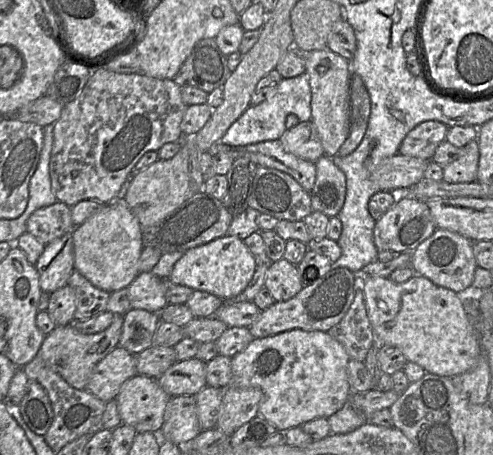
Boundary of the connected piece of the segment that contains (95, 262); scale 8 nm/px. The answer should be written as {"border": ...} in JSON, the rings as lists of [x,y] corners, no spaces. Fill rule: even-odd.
{"border":[[[124,199],[106,203],[73,231],[74,269],[109,293],[127,288],[138,276],[142,249],[142,227]]]}

